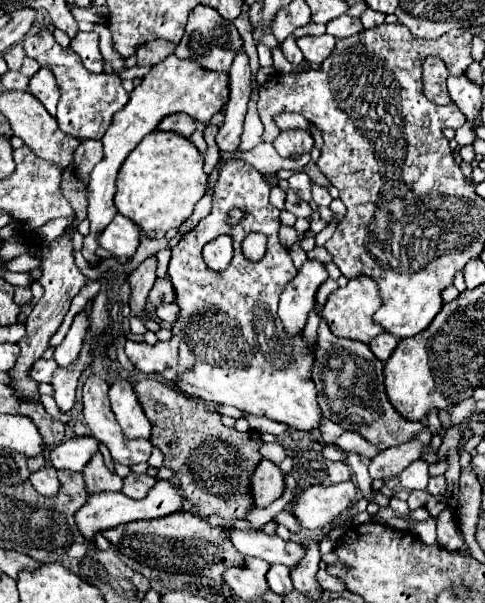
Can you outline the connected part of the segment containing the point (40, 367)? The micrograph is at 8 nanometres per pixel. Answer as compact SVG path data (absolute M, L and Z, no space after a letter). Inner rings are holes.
M40 358L32 370L30 370L30 376L36 380L36 382L50 382L50 376L54 376L54 368L58 368L58 364L54 364L54 360L44 360Z

